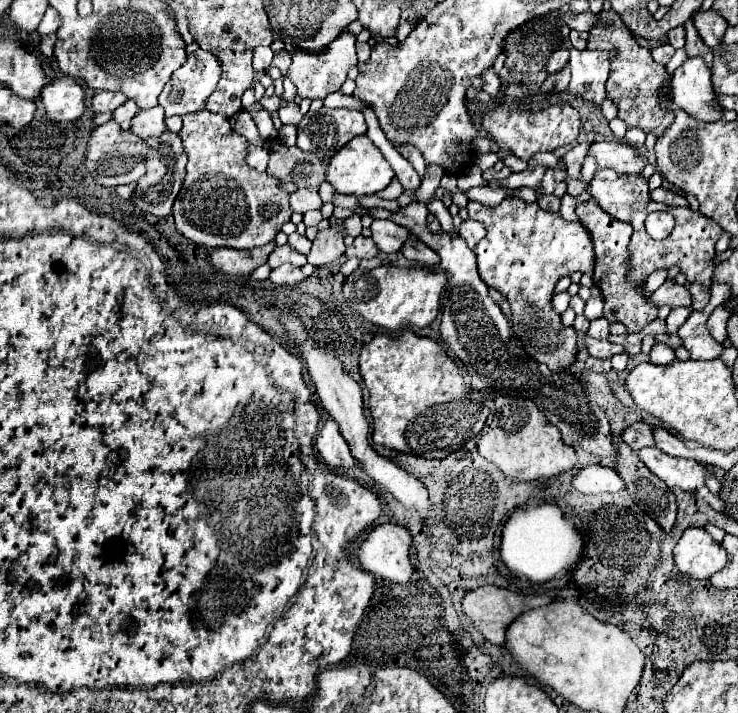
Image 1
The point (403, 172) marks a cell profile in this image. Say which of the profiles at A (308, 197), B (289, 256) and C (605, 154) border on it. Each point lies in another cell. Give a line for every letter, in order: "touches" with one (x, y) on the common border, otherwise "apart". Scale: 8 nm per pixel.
A: apart
B: apart
C: apart

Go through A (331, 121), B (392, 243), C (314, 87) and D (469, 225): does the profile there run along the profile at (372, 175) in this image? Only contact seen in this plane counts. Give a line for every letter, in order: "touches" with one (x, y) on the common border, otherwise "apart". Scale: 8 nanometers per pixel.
A: touches (343, 147)
B: apart
C: apart
D: apart

